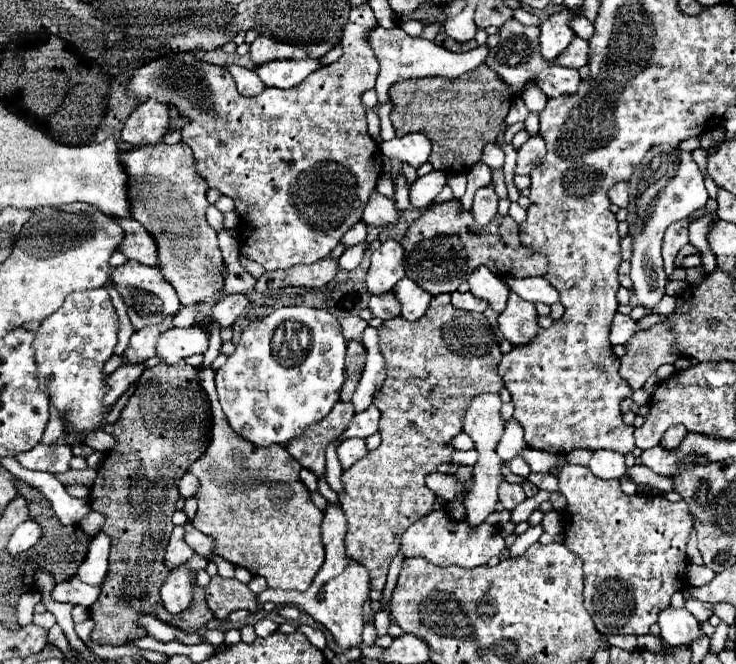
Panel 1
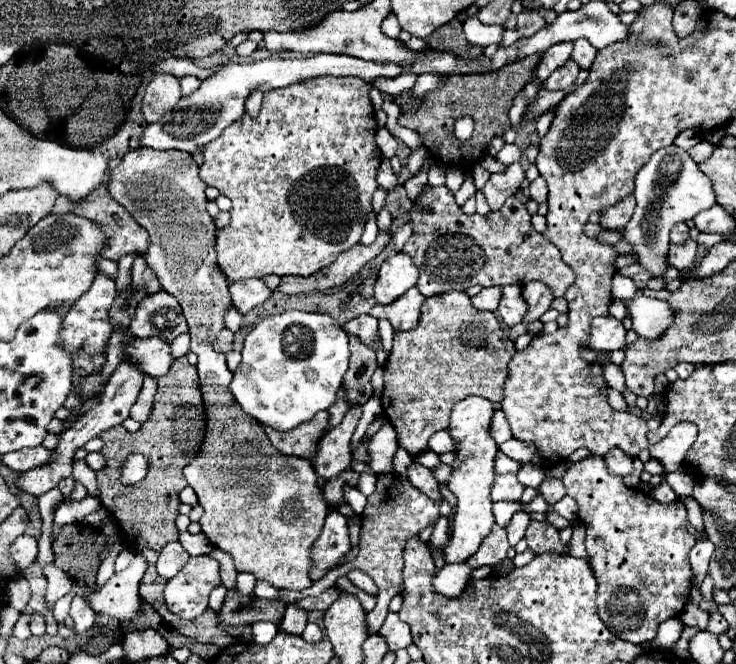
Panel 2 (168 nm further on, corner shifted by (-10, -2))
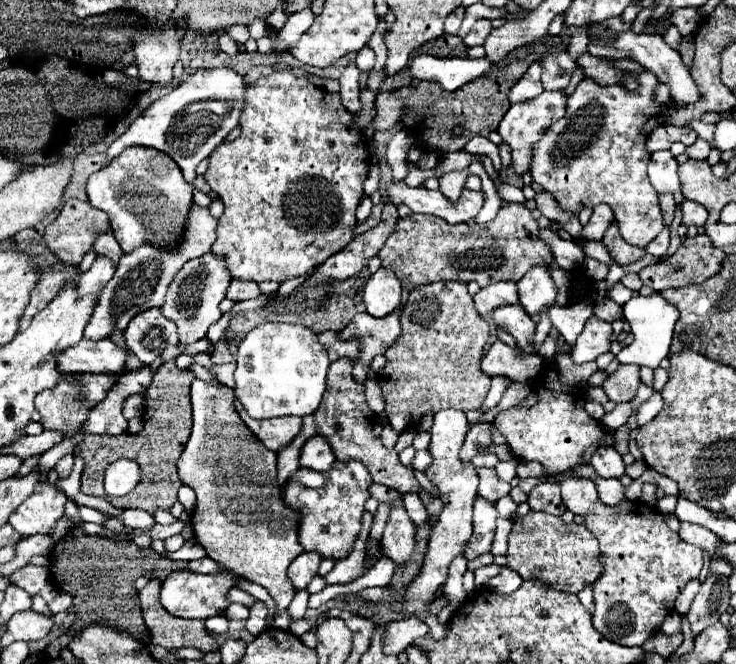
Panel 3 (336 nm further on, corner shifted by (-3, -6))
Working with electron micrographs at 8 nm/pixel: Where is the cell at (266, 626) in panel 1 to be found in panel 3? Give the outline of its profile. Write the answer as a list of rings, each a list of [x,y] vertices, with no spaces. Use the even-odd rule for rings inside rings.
[[[303,589],[303,591],[297,591],[295,599],[291,601],[291,605],[287,607],[287,613],[291,617],[291,621],[299,621],[305,617],[305,611],[307,611],[307,603],[309,603],[309,591]]]

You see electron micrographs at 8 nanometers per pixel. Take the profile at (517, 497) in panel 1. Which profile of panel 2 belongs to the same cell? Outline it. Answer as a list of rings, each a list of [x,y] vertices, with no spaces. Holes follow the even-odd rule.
[[[514,473],[508,475],[496,475],[492,483],[492,501],[520,501],[524,491],[524,485],[518,483]]]

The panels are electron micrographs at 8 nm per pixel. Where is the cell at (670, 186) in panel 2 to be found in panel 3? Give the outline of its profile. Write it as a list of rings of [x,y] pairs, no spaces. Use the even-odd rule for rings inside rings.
[[[655,151],[651,155],[649,181],[657,195],[675,195],[681,191],[681,181],[677,177],[677,161],[671,151]]]

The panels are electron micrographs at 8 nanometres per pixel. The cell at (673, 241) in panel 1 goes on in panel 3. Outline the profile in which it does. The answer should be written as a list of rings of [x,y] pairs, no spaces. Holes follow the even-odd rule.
[[[659,195],[659,203],[661,203],[663,223],[665,223],[665,227],[667,227],[667,229],[671,229],[671,223],[673,223],[673,211],[675,211],[673,195]]]

